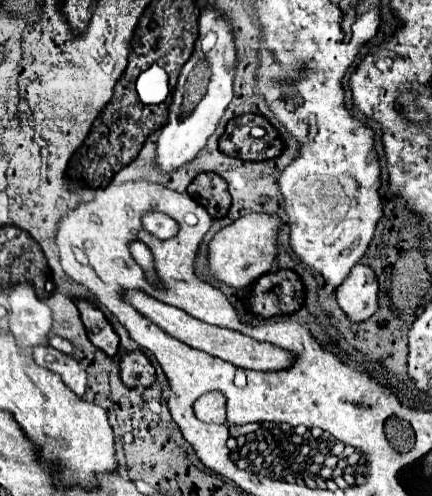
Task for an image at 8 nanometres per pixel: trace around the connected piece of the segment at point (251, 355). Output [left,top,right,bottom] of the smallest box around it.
[126,290,296,372]

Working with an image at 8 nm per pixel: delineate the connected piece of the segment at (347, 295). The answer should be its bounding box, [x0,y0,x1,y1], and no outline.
[336,264,378,322]

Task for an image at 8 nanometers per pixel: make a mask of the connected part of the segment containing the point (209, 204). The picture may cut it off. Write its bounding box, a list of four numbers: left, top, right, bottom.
[188,172,232,218]

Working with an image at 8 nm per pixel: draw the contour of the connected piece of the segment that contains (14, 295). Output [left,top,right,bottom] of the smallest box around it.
[8,284,52,346]

